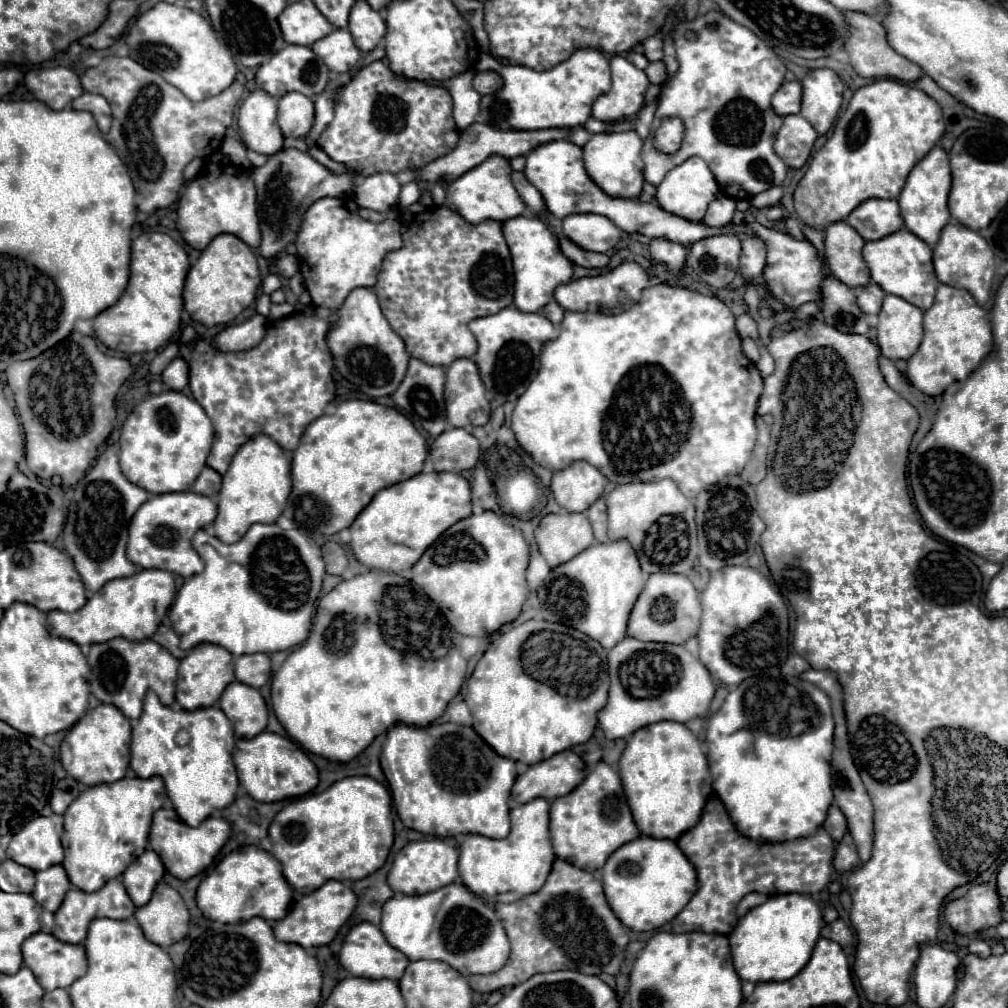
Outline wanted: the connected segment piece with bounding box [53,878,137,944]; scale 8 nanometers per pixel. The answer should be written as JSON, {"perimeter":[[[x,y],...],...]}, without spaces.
{"perimeter":[[[113,878],[109,880],[101,890],[97,892],[83,892],[79,888],[71,888],[61,904],[61,908],[55,912],[55,928],[53,928],[53,936],[57,936],[61,942],[69,942],[69,944],[81,944],[85,940],[87,934],[87,926],[93,918],[115,918],[115,920],[125,920],[129,916],[135,914],[135,906],[129,898],[129,894],[125,892],[125,886],[121,884],[121,880]]]}

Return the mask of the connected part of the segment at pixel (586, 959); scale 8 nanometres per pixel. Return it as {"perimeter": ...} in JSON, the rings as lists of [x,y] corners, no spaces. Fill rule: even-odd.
{"perimeter":[[[555,860],[553,870],[539,892],[509,904],[497,902],[495,912],[511,942],[511,954],[501,970],[467,978],[469,986],[481,994],[517,986],[539,972],[579,970],[617,976],[621,970],[629,934],[605,900],[599,870],[587,872],[567,860]]]}

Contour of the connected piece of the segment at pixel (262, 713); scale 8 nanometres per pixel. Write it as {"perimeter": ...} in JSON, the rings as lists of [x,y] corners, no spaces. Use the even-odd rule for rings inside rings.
{"perimeter":[[[231,682],[219,698],[219,708],[235,726],[237,738],[253,738],[267,726],[267,704],[257,688]]]}

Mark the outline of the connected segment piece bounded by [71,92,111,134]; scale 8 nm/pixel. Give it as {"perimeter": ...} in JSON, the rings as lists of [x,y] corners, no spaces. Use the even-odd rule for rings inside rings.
{"perimeter":[[[83,92],[77,100],[71,102],[71,106],[75,110],[87,110],[87,112],[91,112],[95,116],[97,124],[99,124],[99,130],[103,134],[109,132],[109,128],[111,128],[111,108],[109,108],[109,102],[101,94]]]}

